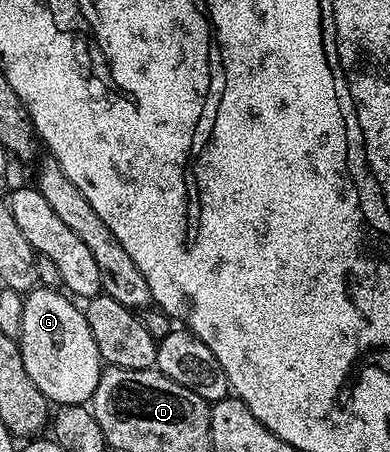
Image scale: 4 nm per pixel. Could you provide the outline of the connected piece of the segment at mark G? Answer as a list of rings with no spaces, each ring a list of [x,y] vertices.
[[[57,288],[30,290],[24,299],[19,341],[27,376],[35,380],[35,388],[39,388],[50,403],[86,405],[99,384],[103,363],[99,348],[95,348],[95,336],[91,336],[91,328],[87,328],[84,309],[68,293]]]

